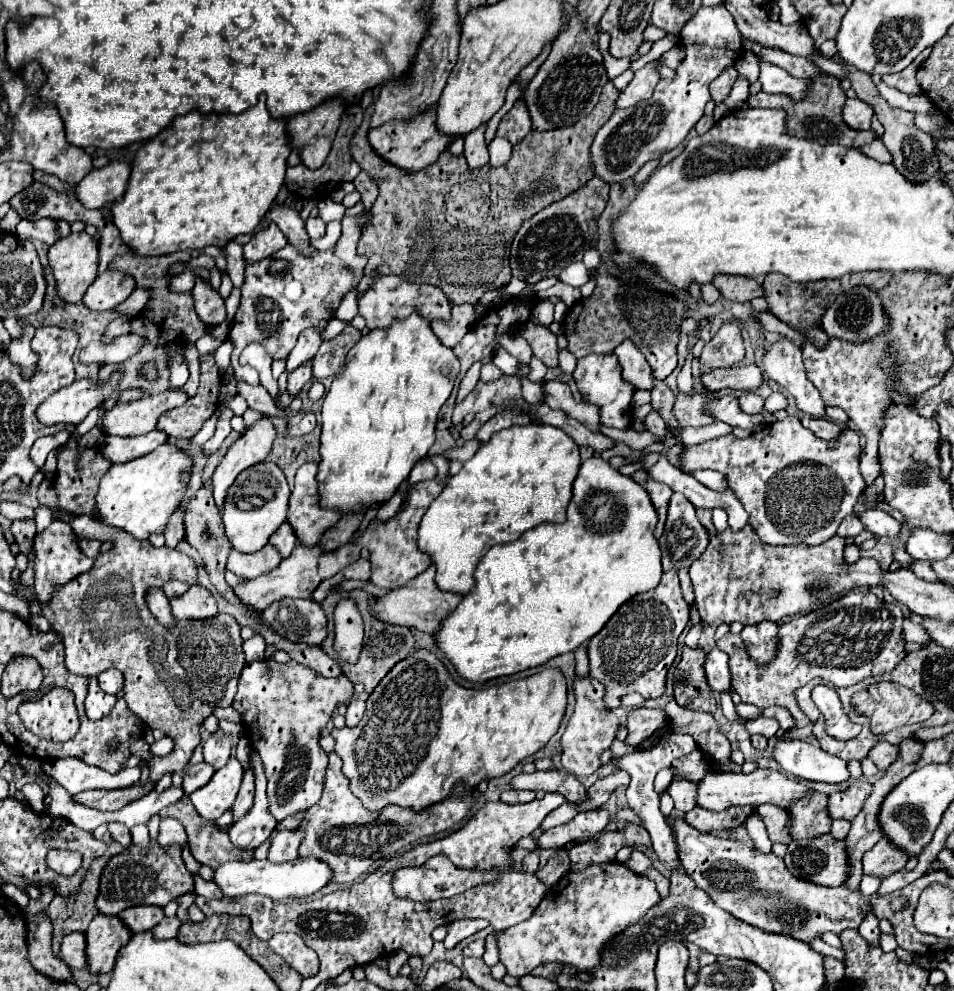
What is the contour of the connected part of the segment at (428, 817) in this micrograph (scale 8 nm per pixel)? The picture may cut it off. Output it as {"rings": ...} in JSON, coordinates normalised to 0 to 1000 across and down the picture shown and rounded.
{"rings":[[[346,759],[344,765],[346,769],[342,775],[338,805],[321,817],[312,834],[312,838],[319,840],[312,864],[327,864],[331,868],[340,868],[340,872],[348,876],[348,890],[371,890],[373,886],[388,880],[388,876],[392,876],[392,872],[396,872],[398,868],[415,864],[417,860],[447,844],[455,844],[474,836],[488,823],[491,815],[499,811],[499,799],[488,799],[484,793],[478,793],[474,805],[468,805],[465,809],[455,811],[442,819],[423,819],[423,815],[417,813],[409,813],[403,819],[388,819],[373,803],[369,803],[367,789],[358,781],[356,763],[352,759]]]}

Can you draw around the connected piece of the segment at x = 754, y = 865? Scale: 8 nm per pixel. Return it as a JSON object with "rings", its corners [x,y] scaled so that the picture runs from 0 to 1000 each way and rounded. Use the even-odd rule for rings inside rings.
{"rings":[[[715,825],[702,829],[709,842],[709,854],[721,884],[730,896],[738,898],[746,910],[769,926],[788,932],[803,940],[834,945],[841,951],[855,947],[862,940],[881,942],[889,936],[899,936],[914,906],[904,906],[901,900],[876,894],[866,896],[839,886],[832,886],[822,868],[811,862],[797,862],[790,856],[771,848],[736,842]]]}

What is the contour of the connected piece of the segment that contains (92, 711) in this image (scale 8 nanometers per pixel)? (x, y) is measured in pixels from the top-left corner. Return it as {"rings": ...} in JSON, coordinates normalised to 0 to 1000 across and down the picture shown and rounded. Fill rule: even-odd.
{"rings":[[[92,684],[92,700],[90,700],[90,720],[94,727],[109,725],[117,712],[122,710],[122,702],[115,702],[105,696],[101,684]]]}

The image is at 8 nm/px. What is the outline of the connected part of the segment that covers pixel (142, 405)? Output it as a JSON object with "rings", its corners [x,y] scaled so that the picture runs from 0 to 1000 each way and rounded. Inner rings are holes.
{"rings":[[[176,394],[164,400],[128,406],[107,420],[105,430],[113,440],[147,440],[161,434],[168,418],[191,410],[195,404],[197,402],[193,396]]]}

